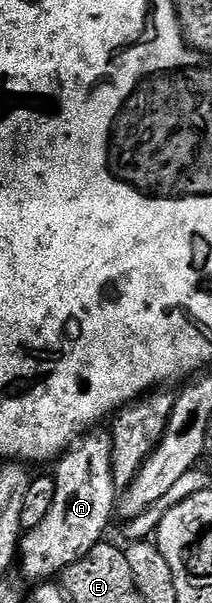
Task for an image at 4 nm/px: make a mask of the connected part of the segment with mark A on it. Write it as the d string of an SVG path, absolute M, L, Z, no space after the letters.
M89 431L56 462L57 486L55 503L39 527L28 530L19 546L19 569L32 583L45 583L56 578L71 563L83 559L91 547L102 544L105 528L119 505L119 490L113 482L113 439L108 432Z

